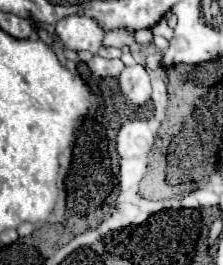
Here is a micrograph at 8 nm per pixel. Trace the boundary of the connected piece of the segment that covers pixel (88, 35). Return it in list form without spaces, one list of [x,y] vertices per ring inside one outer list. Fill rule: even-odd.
[[[67,16],[55,24],[55,38],[61,42],[63,50],[87,50],[95,54],[101,48],[103,36],[101,26],[87,16]]]

